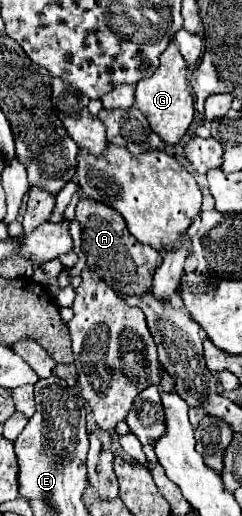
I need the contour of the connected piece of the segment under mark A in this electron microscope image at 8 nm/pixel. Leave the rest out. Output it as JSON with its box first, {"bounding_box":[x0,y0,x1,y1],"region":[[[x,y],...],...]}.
{"bounding_box":[75,198,163,296],"region":[[[81,198],[75,212],[77,212],[75,220],[81,224],[83,230],[81,250],[87,258],[87,268],[93,274],[97,274],[103,282],[107,282],[119,296],[147,294],[153,286],[153,274],[163,262],[161,254],[151,246],[137,242],[129,234],[121,214],[117,214],[117,210],[101,202],[93,202],[91,198]]]}

